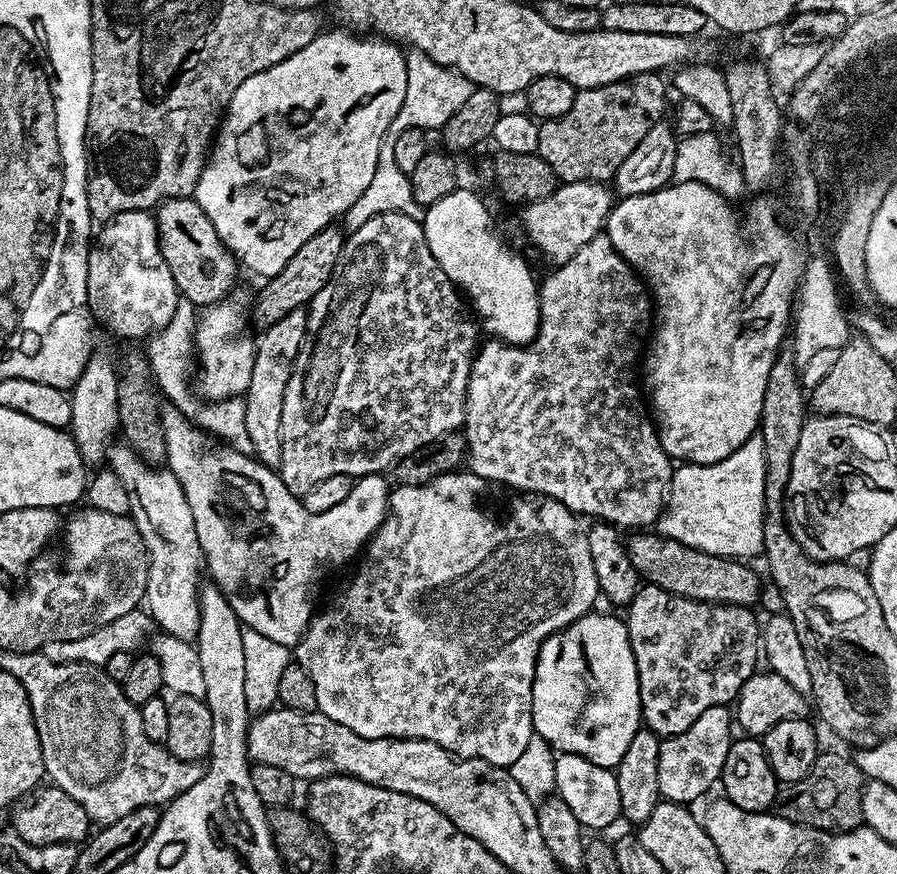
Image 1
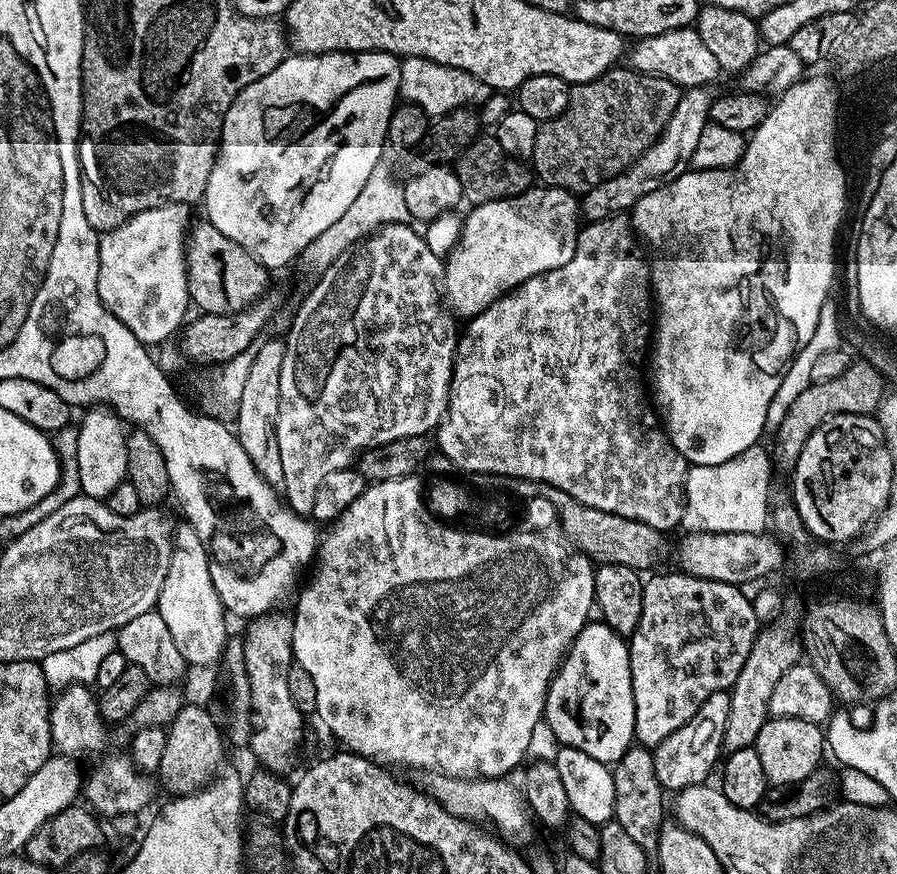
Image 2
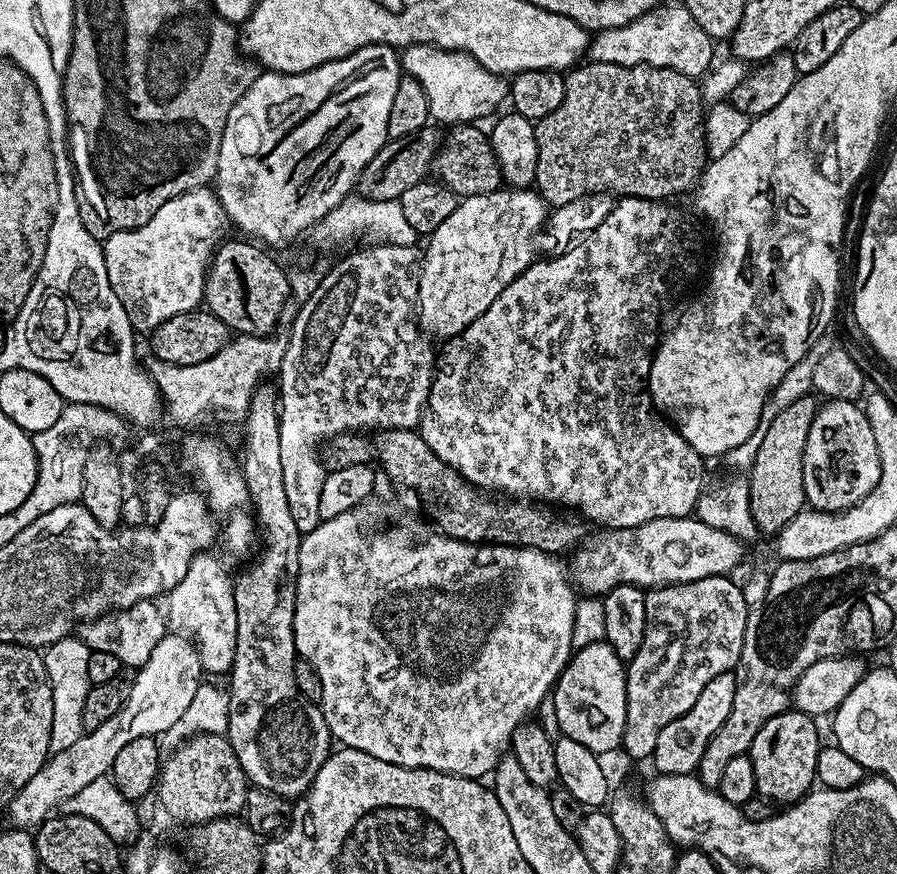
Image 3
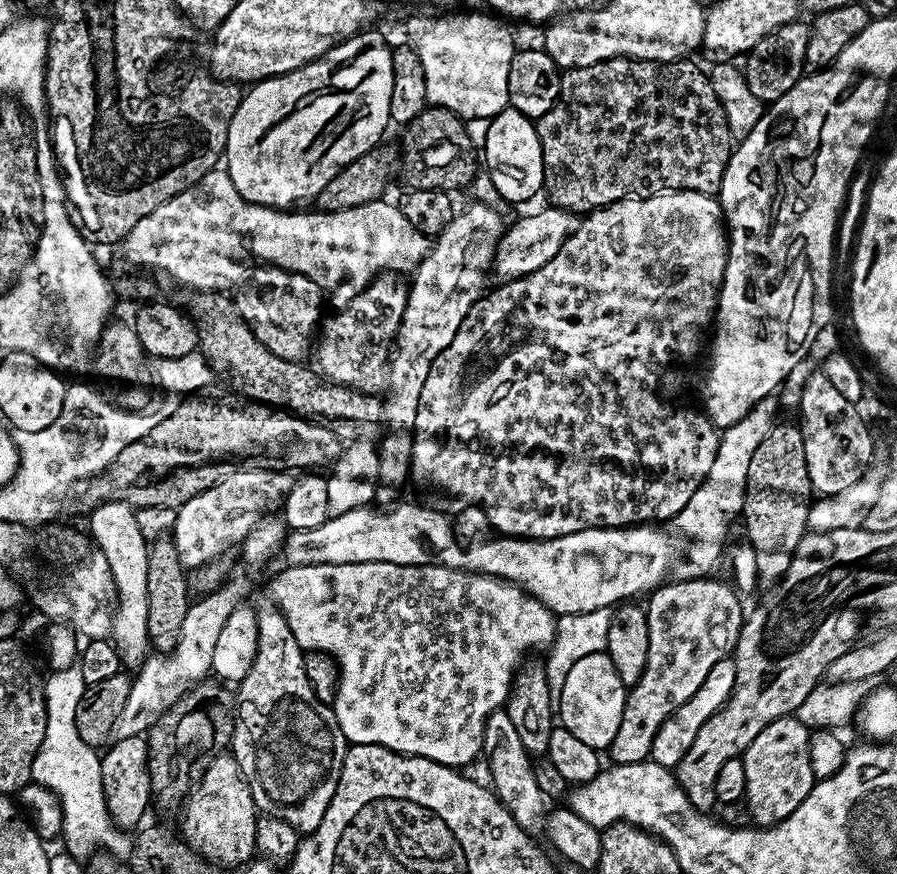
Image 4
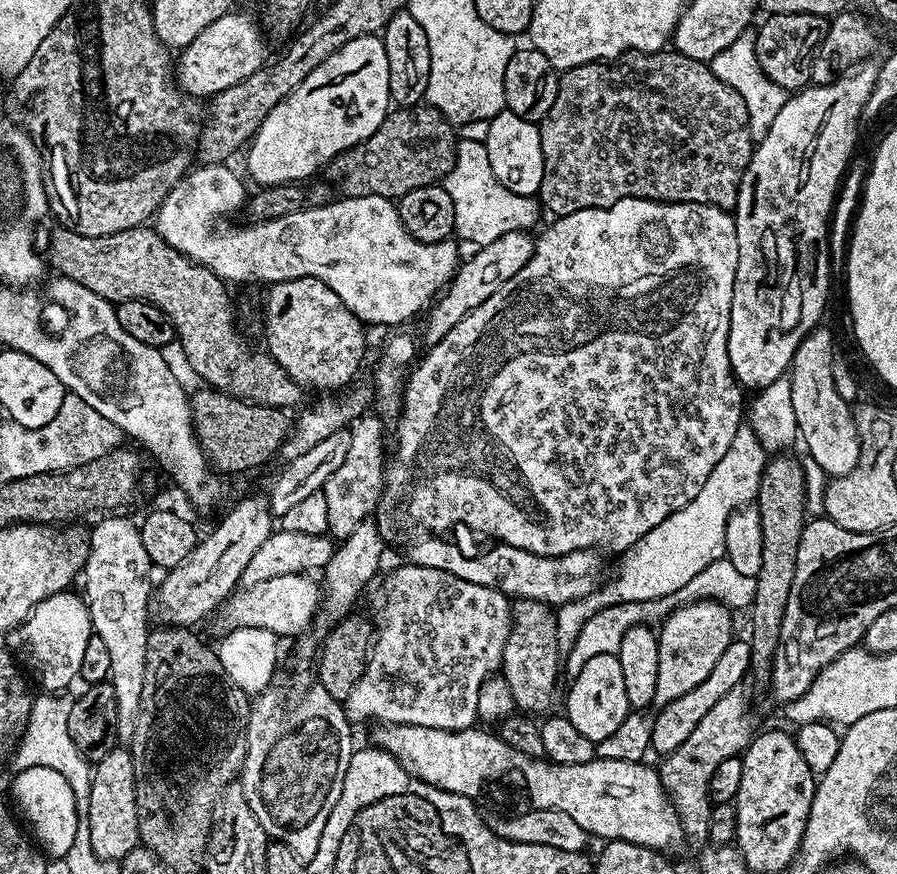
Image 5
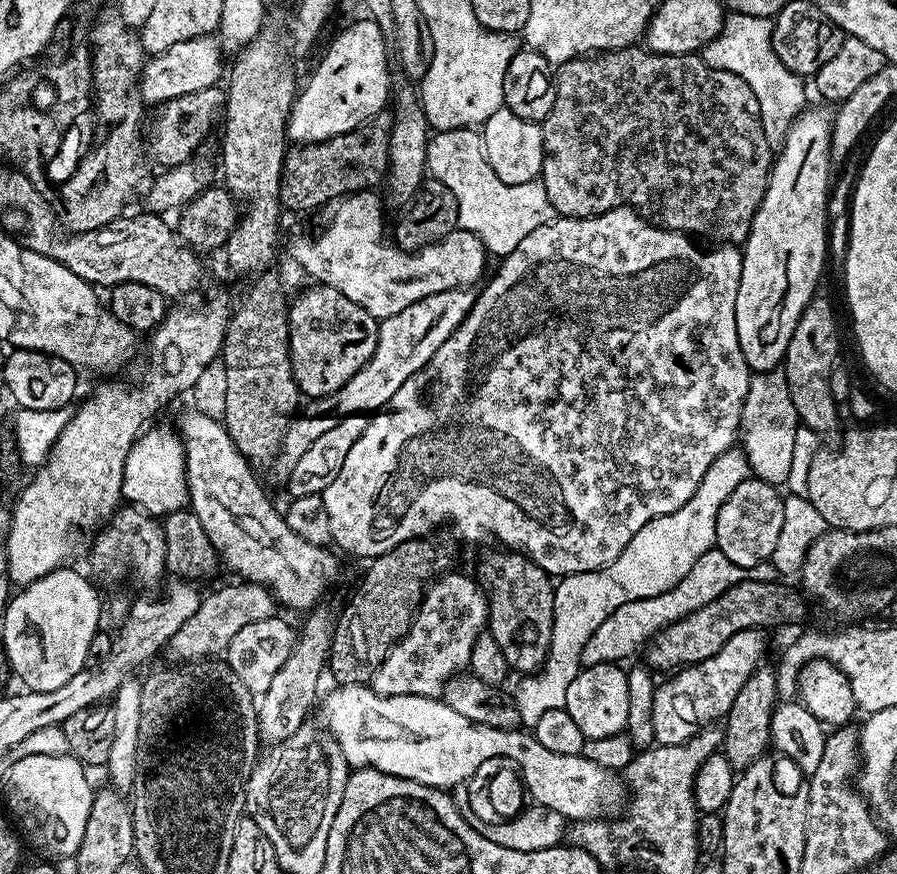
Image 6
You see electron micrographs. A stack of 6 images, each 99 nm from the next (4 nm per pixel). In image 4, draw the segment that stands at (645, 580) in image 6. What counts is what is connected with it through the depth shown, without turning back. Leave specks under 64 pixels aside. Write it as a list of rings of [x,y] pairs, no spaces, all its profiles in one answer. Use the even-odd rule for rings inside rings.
[[[775,395],[762,398],[734,426],[720,432],[718,454],[714,458],[714,466],[710,466],[710,474],[706,474],[704,484],[694,490],[694,498],[682,506],[682,510],[674,517],[674,525],[688,540],[693,540],[692,553],[688,556],[688,564],[680,568],[679,575],[684,578],[704,578],[716,564],[720,551],[724,548],[724,539],[728,536],[728,524],[737,523],[743,510],[743,496],[746,494],[747,475],[751,455],[754,454],[762,440],[771,431],[777,419],[778,400]]]

